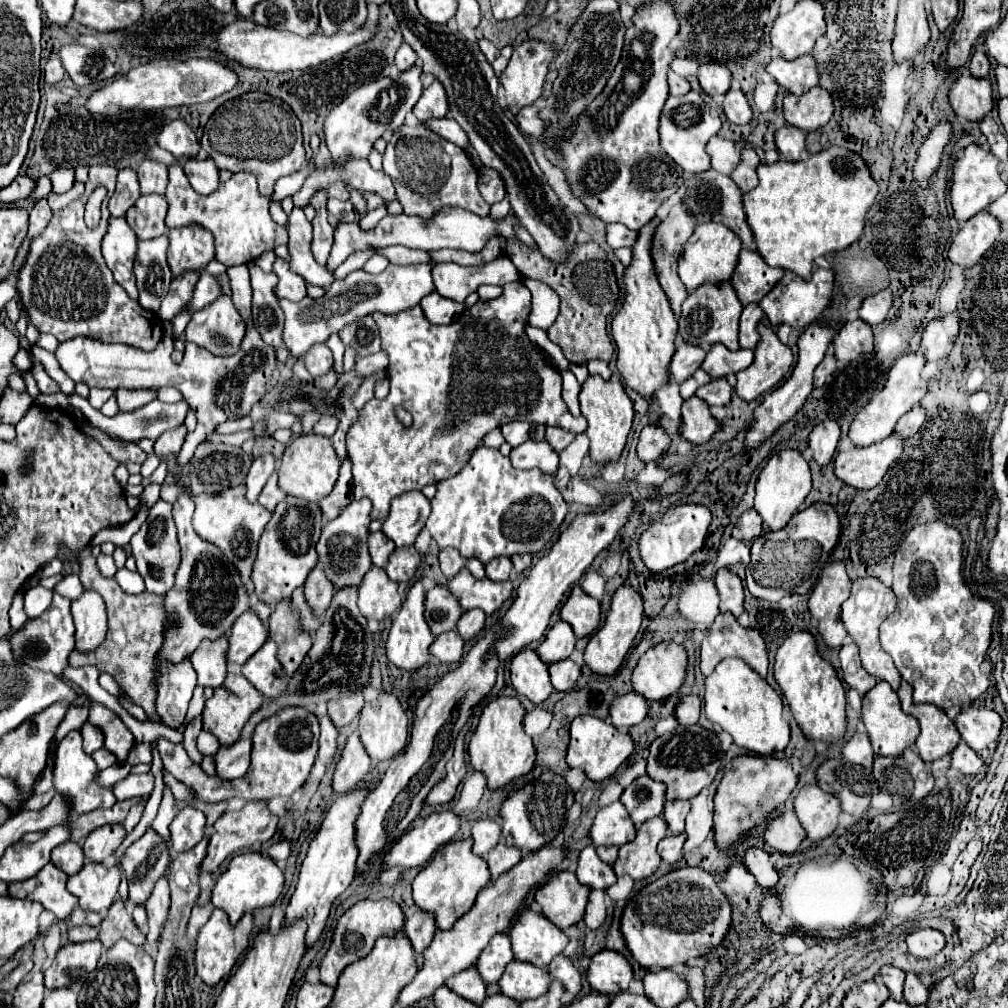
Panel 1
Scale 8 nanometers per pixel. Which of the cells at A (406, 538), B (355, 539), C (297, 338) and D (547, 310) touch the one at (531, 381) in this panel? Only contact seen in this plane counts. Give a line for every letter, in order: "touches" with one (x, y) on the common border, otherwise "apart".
A: touches (397, 496)
B: touches (369, 501)
C: touches (394, 313)
D: touches (530, 300)

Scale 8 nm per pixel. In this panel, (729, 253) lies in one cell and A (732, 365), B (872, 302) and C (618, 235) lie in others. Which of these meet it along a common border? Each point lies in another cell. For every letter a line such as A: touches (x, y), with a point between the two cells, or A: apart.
A: apart
B: apart
C: apart

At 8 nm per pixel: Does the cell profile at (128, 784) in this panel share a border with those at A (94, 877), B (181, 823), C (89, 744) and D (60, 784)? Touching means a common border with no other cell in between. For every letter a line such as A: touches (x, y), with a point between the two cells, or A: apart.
A: apart
B: apart
C: apart
D: touches (114, 794)

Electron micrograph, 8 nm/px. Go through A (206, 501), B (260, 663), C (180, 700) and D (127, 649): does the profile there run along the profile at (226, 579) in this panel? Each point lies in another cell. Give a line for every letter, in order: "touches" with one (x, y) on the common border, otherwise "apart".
A: touches (213, 544)
B: apart
C: touches (169, 661)
D: touches (157, 652)

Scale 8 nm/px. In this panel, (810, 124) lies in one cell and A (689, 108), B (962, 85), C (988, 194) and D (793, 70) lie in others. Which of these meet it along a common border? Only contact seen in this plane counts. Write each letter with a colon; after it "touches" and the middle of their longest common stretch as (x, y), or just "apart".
A: apart
B: apart
C: apart
D: touches (802, 93)

